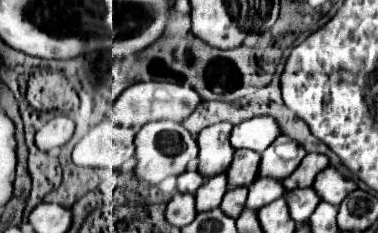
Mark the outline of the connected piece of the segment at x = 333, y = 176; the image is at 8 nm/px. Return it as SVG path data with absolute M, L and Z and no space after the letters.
M326 167L322 173L316 175L312 189L322 201L330 205L338 205L350 193L350 189L356 189L356 183L344 179L334 167Z

